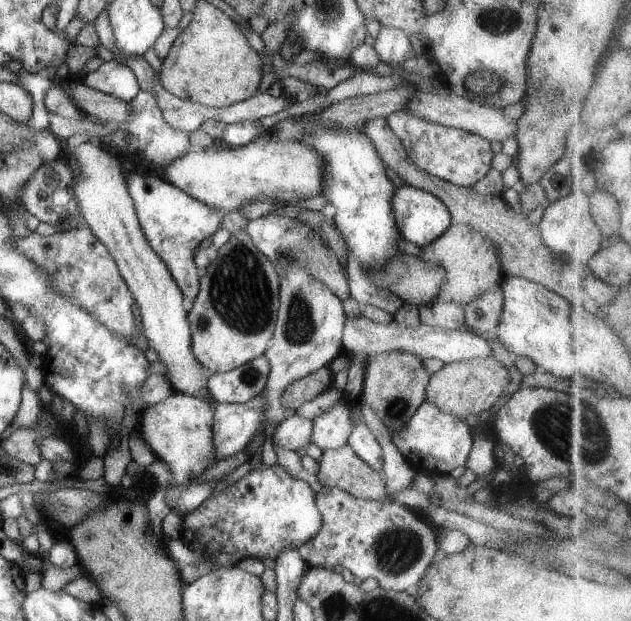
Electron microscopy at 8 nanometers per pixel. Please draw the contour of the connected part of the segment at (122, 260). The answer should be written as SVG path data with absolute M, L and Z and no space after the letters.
M90 141L74 148L72 152L67 148L64 155L67 159L72 156L81 171L80 177L74 179L71 189L80 215L93 236L111 252L120 274L131 290L133 301L139 305L142 335L147 339L149 355L165 365L165 377L170 381L173 391L208 401L214 410L218 403L210 396L206 370L192 352L191 326L182 291L143 234L127 190L126 174L119 161L113 154Z

